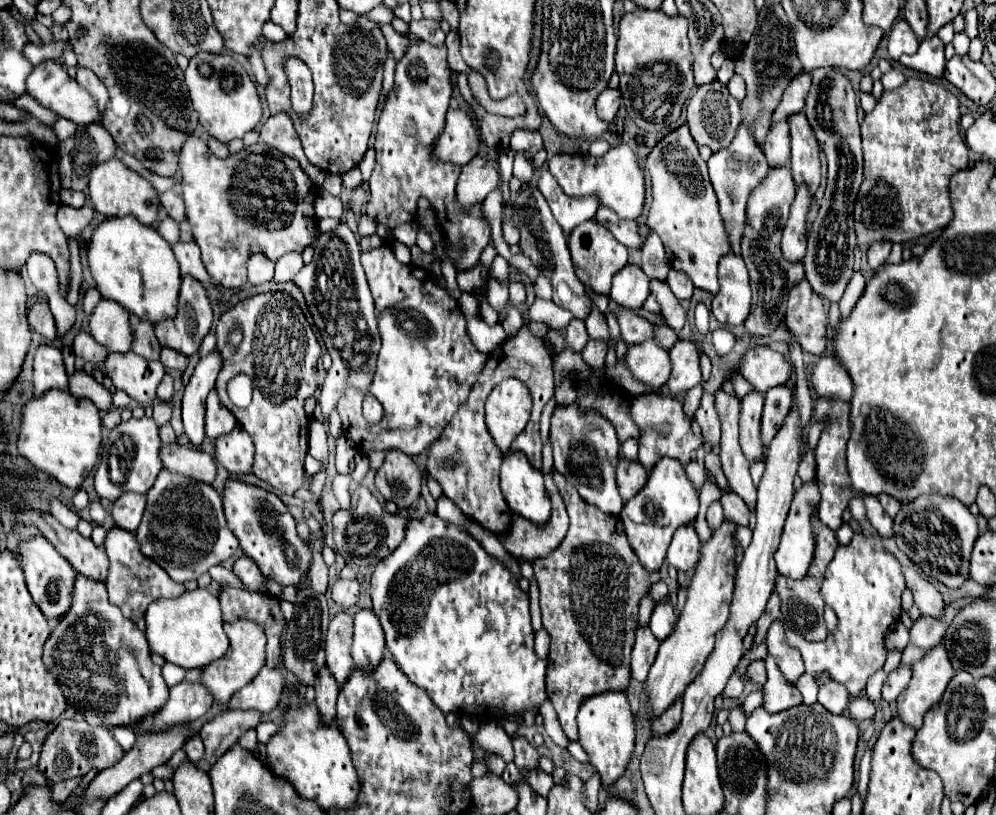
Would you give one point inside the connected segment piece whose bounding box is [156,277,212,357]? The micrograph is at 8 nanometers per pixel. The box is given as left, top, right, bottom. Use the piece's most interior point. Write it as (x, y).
(184, 334)

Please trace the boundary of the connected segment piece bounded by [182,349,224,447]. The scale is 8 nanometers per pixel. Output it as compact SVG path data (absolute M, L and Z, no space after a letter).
M214 349L210 355L202 357L186 385L184 399L182 399L182 419L184 429L192 445L200 445L206 437L204 433L204 403L208 393L214 389L216 377L222 367L222 355Z

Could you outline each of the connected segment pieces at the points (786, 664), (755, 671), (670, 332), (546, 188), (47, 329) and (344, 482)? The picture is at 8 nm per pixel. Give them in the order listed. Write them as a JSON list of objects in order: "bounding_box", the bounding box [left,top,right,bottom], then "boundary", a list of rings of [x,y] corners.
[{"bounding_box":[766,621,806,685],"boundary":[[[782,621],[772,623],[772,627],[768,629],[768,635],[766,635],[766,645],[768,645],[768,653],[776,659],[776,665],[780,667],[784,679],[788,679],[788,683],[796,685],[806,669],[804,669],[800,651],[794,649],[792,645],[788,645],[788,641],[786,641],[786,631],[784,631]]]},{"bounding_box":[748,661,766,685],"boundary":[[[754,661],[748,669],[748,677],[754,681],[754,683],[760,683],[764,685],[766,683],[766,669],[764,669],[764,661]]]},{"bounding_box":[654,323,678,349],"boundary":[[[666,323],[664,325],[658,325],[654,327],[654,341],[660,343],[660,347],[666,347],[666,349],[672,349],[674,343],[678,341],[678,335],[674,329],[670,329]]]},{"bounding_box":[538,173,598,237],"boundary":[[[552,173],[540,175],[538,189],[542,191],[544,199],[548,201],[550,211],[556,217],[556,221],[560,223],[566,237],[572,233],[572,229],[576,225],[592,219],[592,215],[598,209],[598,199],[594,195],[592,197],[568,197],[568,195],[564,195],[564,191],[560,189],[560,185],[552,177]]]},{"bounding_box":[28,301,56,341],"boundary":[[[36,301],[32,305],[32,309],[28,311],[28,321],[30,321],[30,327],[34,331],[38,331],[44,339],[52,341],[56,337],[56,323],[54,323],[54,317],[46,303]]]},{"bounding_box":[333,474,351,509],"boundary":[[[338,474],[333,481],[333,491],[341,509],[351,509],[351,496],[349,493],[350,479],[347,475]]]}]

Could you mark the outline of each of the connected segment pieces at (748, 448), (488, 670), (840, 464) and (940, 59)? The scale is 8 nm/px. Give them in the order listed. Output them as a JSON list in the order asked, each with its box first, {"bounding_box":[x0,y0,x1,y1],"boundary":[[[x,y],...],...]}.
[{"bounding_box":[740,391,764,463],"boundary":[[[758,391],[748,393],[742,397],[740,403],[740,445],[744,455],[754,463],[756,459],[764,457],[764,443],[760,439],[760,419],[762,419],[762,407],[764,407],[764,395]]]},{"bounding_box":[370,515,546,715],"boundary":[[[420,515],[418,519],[410,519],[408,523],[408,533],[400,547],[392,551],[392,555],[384,557],[372,575],[370,581],[370,595],[374,603],[374,613],[380,619],[380,625],[386,635],[386,647],[390,655],[394,657],[396,665],[404,671],[404,675],[420,689],[428,693],[428,697],[440,707],[444,713],[468,713],[468,711],[480,711],[480,713],[492,713],[494,715],[514,715],[514,713],[524,713],[532,705],[542,705],[546,701],[546,687],[544,687],[544,677],[546,677],[546,661],[542,661],[534,653],[534,631],[530,625],[530,601],[528,595],[520,589],[518,581],[514,575],[494,557],[490,557],[482,545],[470,537],[468,533],[460,531],[456,525],[442,521],[438,515]]]},{"bounding_box":[814,397,864,531],"boundary":[[[818,397],[814,401],[814,417],[816,417],[816,421],[824,423],[824,431],[822,431],[818,447],[816,447],[816,483],[822,493],[818,517],[826,527],[832,527],[836,531],[842,525],[842,513],[848,509],[850,499],[864,497],[864,493],[860,493],[852,487],[848,471],[846,471],[844,451],[846,451],[846,443],[850,439],[850,403],[834,399],[834,397]]]},{"bounding_box":[898,35,944,77],"boundary":[[[934,35],[930,39],[924,39],[920,43],[920,49],[916,51],[916,55],[904,55],[898,59],[904,67],[916,69],[920,73],[926,73],[930,77],[942,77],[944,73],[944,43],[940,43],[940,39]]]}]

